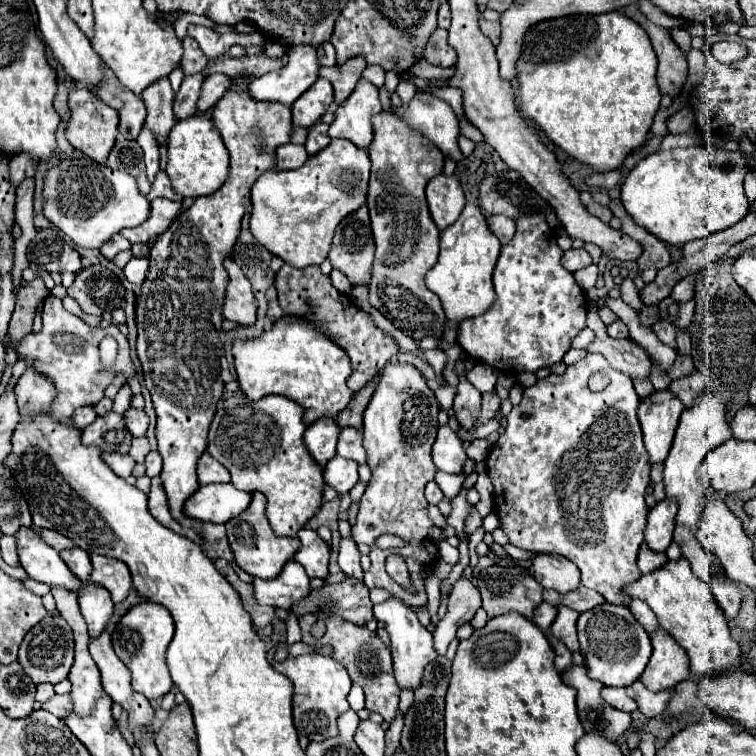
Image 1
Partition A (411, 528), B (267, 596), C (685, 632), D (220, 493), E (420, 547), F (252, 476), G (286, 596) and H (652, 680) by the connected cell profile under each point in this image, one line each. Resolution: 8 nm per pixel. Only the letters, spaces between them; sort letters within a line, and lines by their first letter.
A E
B G
C
D
F
H

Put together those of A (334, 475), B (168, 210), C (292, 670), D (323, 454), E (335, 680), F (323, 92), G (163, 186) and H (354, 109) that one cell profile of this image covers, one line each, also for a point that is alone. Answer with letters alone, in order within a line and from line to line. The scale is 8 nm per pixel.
A
B
C E
D
F
G
H

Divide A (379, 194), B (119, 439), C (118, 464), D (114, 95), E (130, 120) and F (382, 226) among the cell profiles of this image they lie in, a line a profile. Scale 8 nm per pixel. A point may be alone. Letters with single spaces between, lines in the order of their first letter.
A F
B
C
D E

